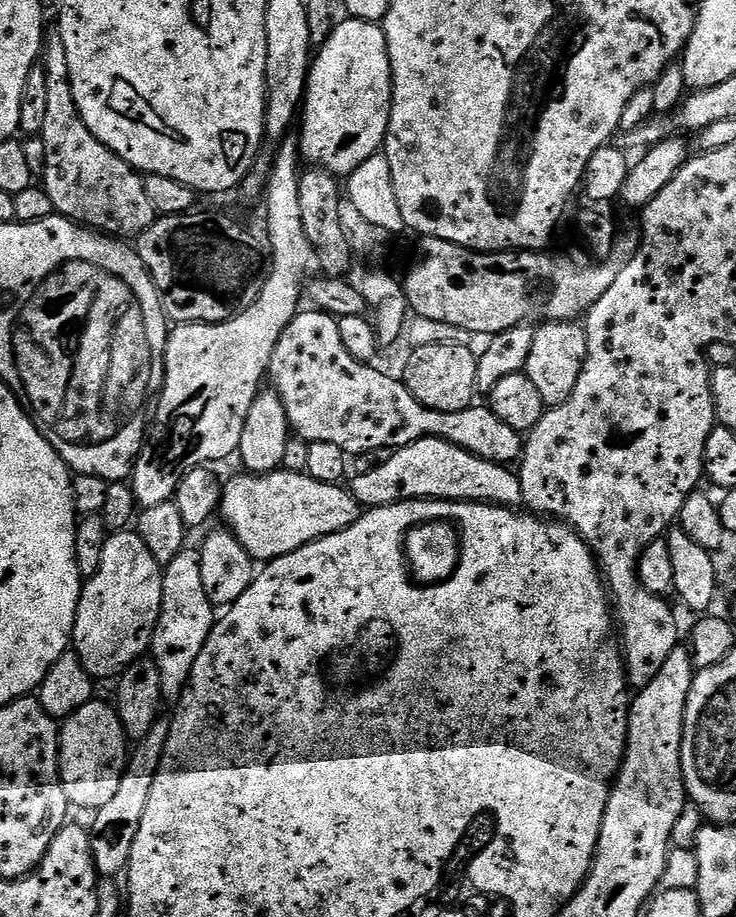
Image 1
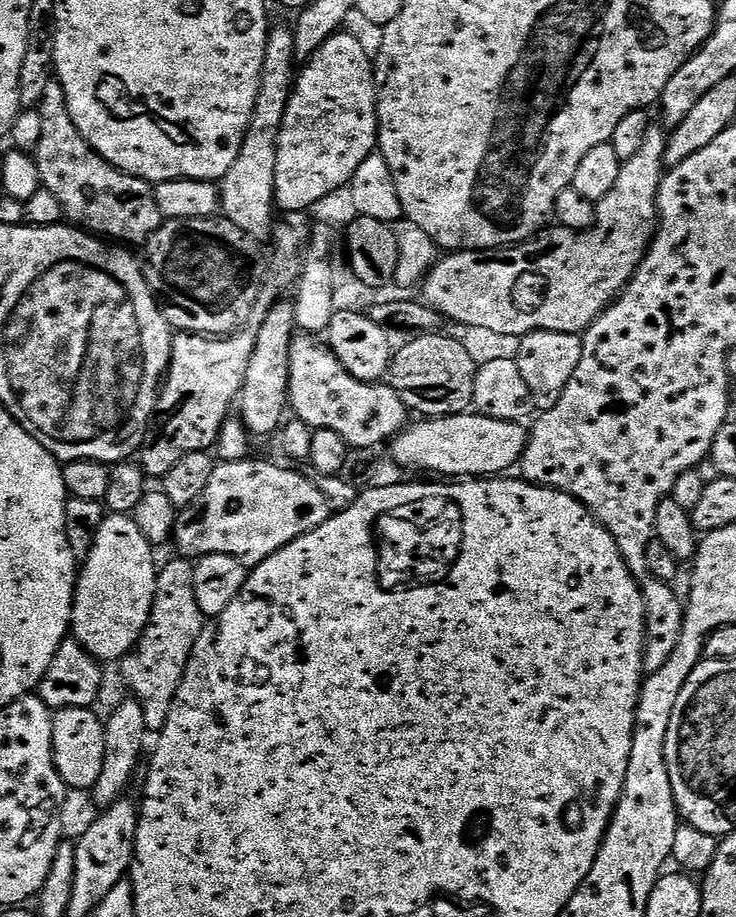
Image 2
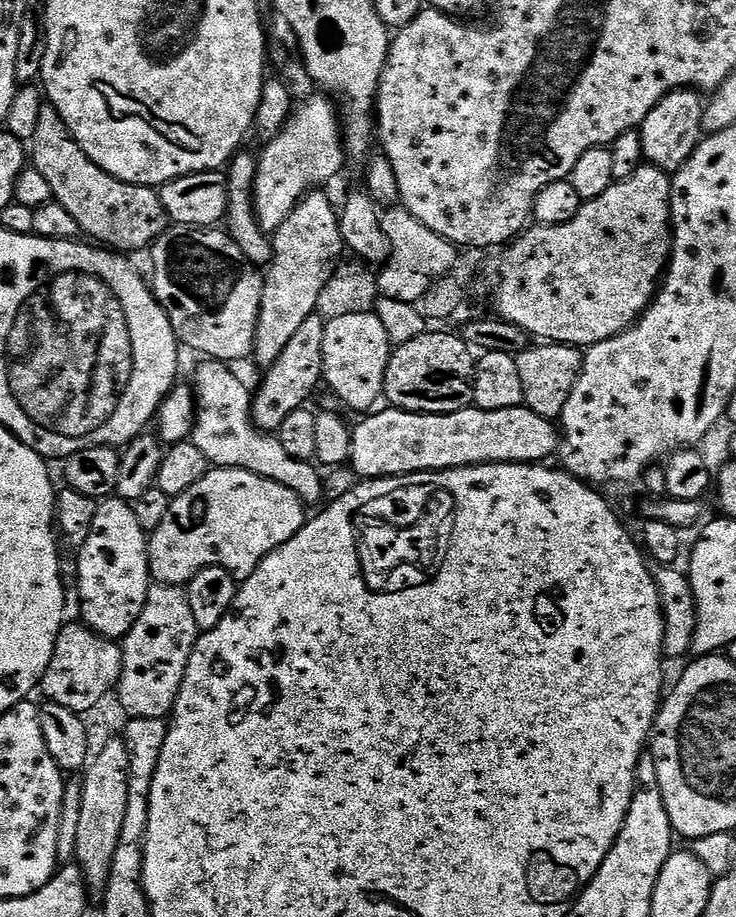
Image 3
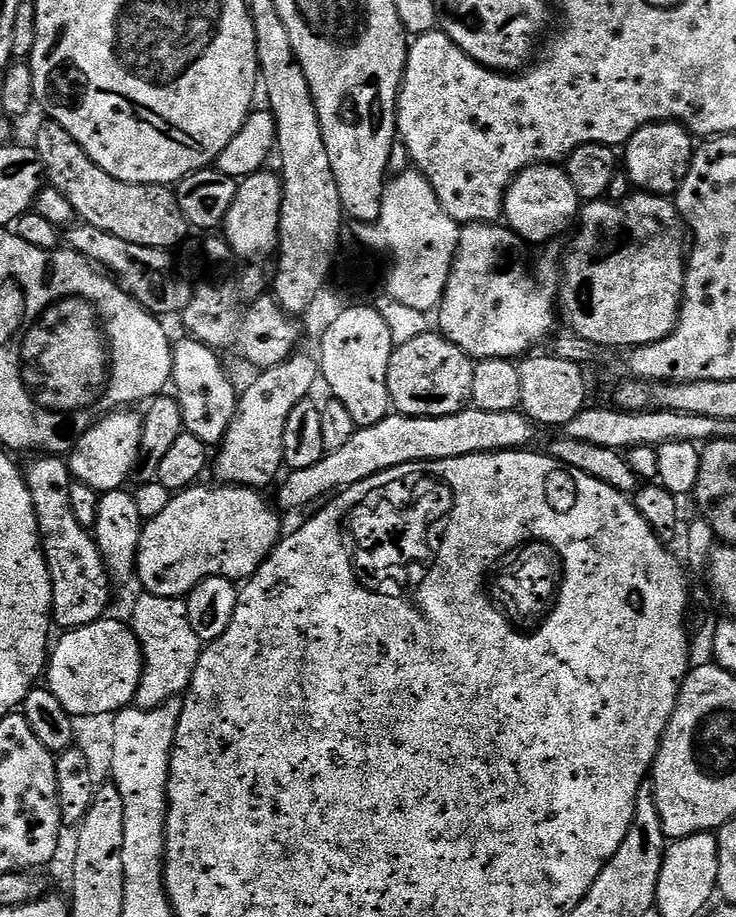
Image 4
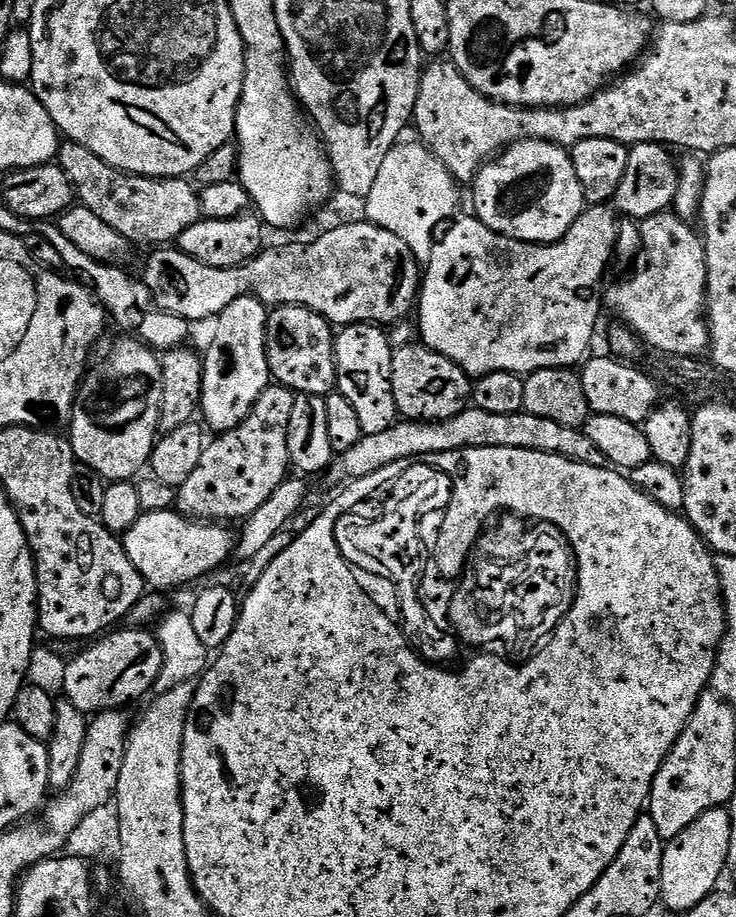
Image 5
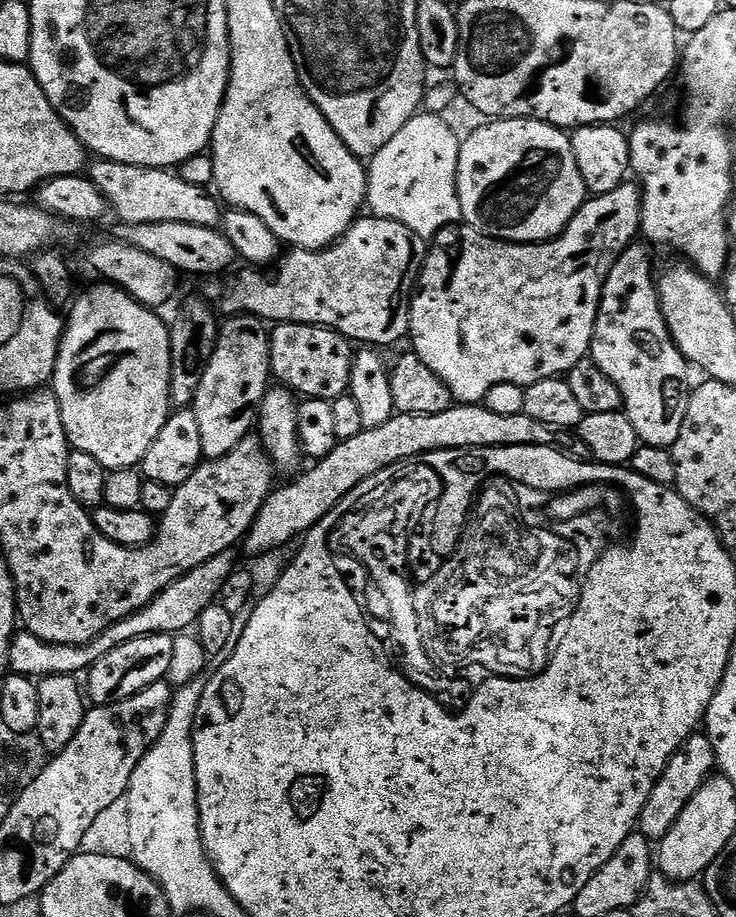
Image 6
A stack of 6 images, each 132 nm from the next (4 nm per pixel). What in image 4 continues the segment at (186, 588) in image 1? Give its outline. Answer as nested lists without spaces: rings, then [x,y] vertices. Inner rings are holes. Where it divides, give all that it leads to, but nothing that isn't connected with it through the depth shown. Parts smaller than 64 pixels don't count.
[[[145,592],[140,596],[134,606],[130,626],[139,638],[145,666],[134,702],[140,709],[156,709],[166,701],[181,697],[187,691],[204,644],[190,624],[188,603],[185,599],[162,598]]]

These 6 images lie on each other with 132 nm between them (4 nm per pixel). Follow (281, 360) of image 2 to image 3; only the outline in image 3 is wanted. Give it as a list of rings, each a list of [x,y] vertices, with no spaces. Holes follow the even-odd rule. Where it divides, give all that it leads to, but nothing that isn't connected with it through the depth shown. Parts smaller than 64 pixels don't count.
[[[313,190],[297,204],[296,209],[282,222],[282,226],[275,229],[271,237],[272,263],[264,278],[264,292],[260,295],[260,318],[256,328],[256,347],[254,360],[263,366],[271,366],[286,350],[290,338],[302,327],[302,322],[309,320],[317,311],[319,299],[326,286],[341,267],[340,259],[346,256],[346,245],[340,229],[340,212],[332,205],[327,191]]]

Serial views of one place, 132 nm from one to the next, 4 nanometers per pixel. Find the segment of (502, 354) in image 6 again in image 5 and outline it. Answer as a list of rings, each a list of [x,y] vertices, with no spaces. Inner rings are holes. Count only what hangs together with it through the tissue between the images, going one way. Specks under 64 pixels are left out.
[[[663,143],[631,145],[626,175],[612,201],[585,207],[574,226],[570,226],[570,230],[556,244],[531,244],[503,236],[490,230],[490,226],[472,214],[461,215],[455,222],[449,223],[448,233],[435,241],[430,252],[432,257],[428,264],[426,260],[422,272],[418,312],[420,308],[419,339],[424,347],[450,358],[450,362],[457,364],[470,378],[495,372],[527,374],[543,368],[579,365],[589,355],[588,347],[596,336],[600,308],[602,312],[600,283],[616,251],[616,208],[621,217],[637,222],[672,208],[678,192],[680,170],[677,157],[672,157],[664,147]]]

